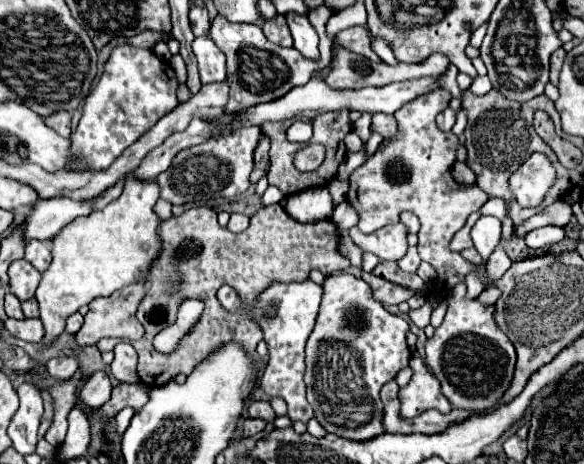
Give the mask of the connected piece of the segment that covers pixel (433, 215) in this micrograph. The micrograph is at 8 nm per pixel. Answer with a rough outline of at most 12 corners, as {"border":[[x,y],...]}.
{"border":[[441,88],[397,110],[399,132],[351,174],[365,234],[419,216],[445,298],[475,268],[449,242],[487,202],[451,176]]}

